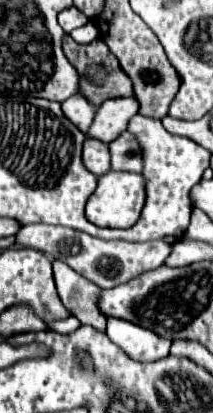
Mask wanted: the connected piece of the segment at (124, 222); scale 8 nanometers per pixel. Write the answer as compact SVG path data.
M107 171L97 179L97 189L87 201L87 219L99 227L131 227L145 205L145 181L139 173Z

